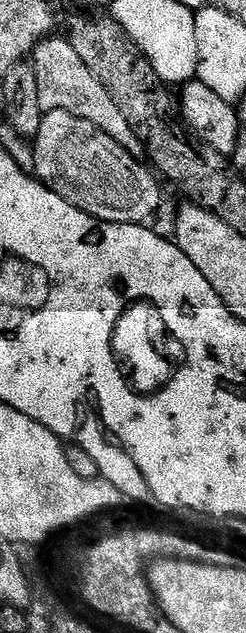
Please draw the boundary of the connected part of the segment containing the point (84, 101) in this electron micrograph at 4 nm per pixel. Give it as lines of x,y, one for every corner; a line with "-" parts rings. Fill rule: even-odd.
49,37
41,39
32,50
30,62
34,69
34,78
38,84
38,105
45,113
49,111
61,111
70,113
82,121
90,121
90,125
98,125
102,133
114,137
118,145
122,145
134,156
144,155
144,146
134,137
134,129
130,129
130,124
126,122
126,117
118,110
118,105
114,105
110,93
102,89
102,84
96,80
94,73
86,69
82,57
74,53
74,47
70,45
67,38

